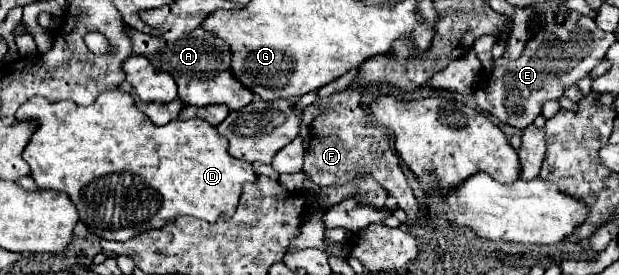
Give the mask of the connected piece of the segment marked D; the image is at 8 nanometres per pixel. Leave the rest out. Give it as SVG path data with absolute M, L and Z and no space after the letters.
M119 89L103 91L95 103L87 107L73 101L51 103L45 97L33 97L19 107L17 119L37 123L31 141L23 151L23 159L29 163L37 187L67 193L77 207L79 219L101 239L129 241L143 231L163 229L167 221L181 215L197 219L217 219L221 213L233 215L243 183L257 179L251 163L231 157L227 153L227 139L223 139L207 121L197 117L187 121L175 119L157 127L135 107L135 103L131 103L131 95Z

